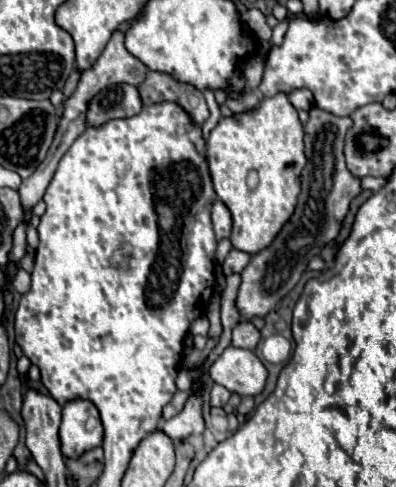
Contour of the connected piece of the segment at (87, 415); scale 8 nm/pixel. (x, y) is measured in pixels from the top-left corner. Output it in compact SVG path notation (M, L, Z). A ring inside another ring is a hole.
M69 400L63 404L63 420L59 428L61 452L67 458L95 448L103 440L99 410L89 400Z

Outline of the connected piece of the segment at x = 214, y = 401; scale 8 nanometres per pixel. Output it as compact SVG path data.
M215 384L211 388L211 406L225 406L227 400L229 400L229 396L231 396L231 392L227 388Z

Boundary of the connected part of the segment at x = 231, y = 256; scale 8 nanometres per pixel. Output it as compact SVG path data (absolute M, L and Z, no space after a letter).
M231 248L231 252L227 254L227 258L225 258L225 262L223 262L223 272L225 272L225 276L229 276L229 274L233 274L233 272L243 272L243 268L249 264L249 260L251 260L251 254L241 252L241 250L237 250L237 248Z

